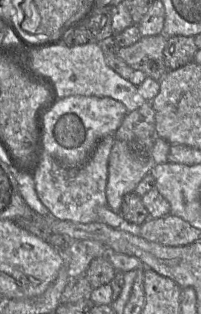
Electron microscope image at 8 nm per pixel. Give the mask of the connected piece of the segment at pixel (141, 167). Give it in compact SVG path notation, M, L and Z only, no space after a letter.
M115 140L108 162L107 206L120 213L123 198L134 192L140 181L156 165L152 155L136 157L124 141Z

